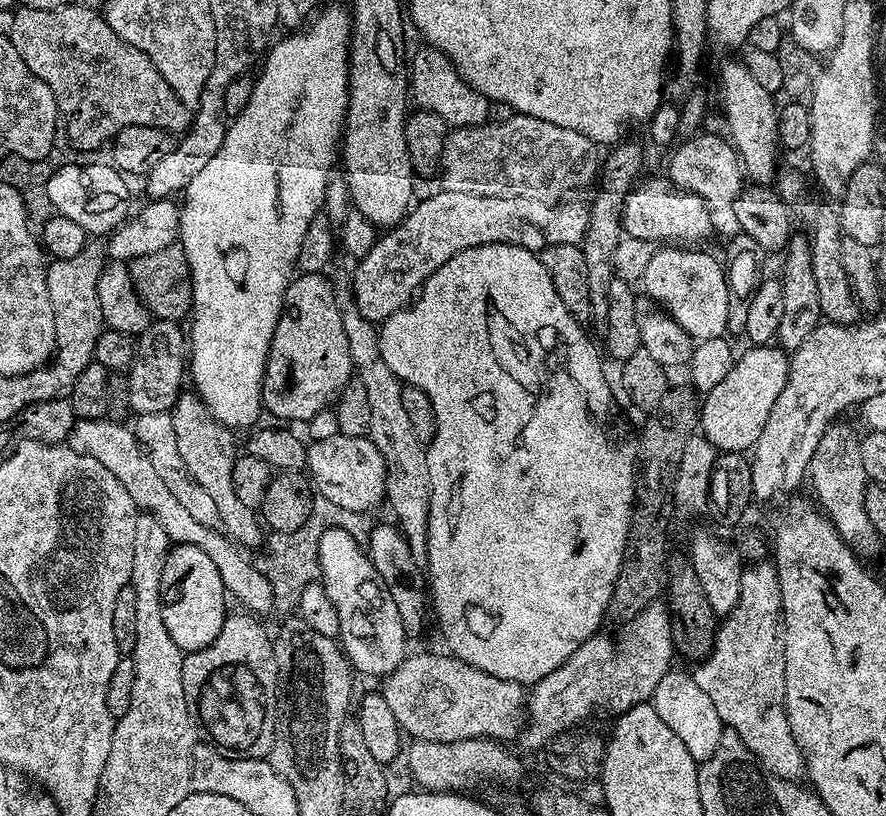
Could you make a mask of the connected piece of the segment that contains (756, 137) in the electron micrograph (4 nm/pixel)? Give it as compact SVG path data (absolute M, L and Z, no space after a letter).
M743 59L728 60L720 70L720 80L724 83L724 110L728 114L728 132L731 143L740 153L743 171L753 181L768 182L777 175L776 148L781 147L778 134L778 104L775 104L773 93L758 83L758 78L750 74Z

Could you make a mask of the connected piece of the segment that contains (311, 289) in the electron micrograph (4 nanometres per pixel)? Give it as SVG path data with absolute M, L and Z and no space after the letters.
M306 272L297 275L289 284L284 295L284 309L280 311L280 321L272 335L272 345L268 351L268 365L264 371L264 398L262 408L265 413L277 416L277 421L300 420L306 422L314 418L324 408L332 408L340 397L340 392L353 379L354 369L350 358L350 346L346 346L346 330L342 330L342 314L338 310L336 289L327 275Z

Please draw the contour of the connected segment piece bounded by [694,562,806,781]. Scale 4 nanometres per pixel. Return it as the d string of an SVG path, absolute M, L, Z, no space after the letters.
M756 562L753 568L745 567L743 569L740 581L742 582L742 590L740 591L740 598L732 611L723 617L722 623L716 630L716 645L712 647L711 652L699 661L700 664L694 669L694 675L698 686L702 686L702 690L706 690L706 694L710 694L710 700L718 706L718 714L725 722L729 729L732 728L740 735L739 743L744 745L761 763L770 767L771 775L780 776L783 780L795 780L800 778L800 775L805 775L806 772L806 757L801 752L799 744L796 741L796 735L792 733L792 727L788 721L788 698L787 698L787 682L786 676L786 646L788 645L788 628L785 625L784 616L784 599L780 595L780 577L776 574L775 563L768 562L768 564L760 564L764 562Z

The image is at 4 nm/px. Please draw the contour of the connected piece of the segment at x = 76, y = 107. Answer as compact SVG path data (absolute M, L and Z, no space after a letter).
M73 2L65 8L55 8L54 10L30 10L26 7L19 9L20 13L12 20L12 32L10 31L10 39L14 47L18 50L18 54L22 58L22 62L26 62L26 66L38 78L42 78L42 82L46 82L46 86L50 86L50 94L54 94L54 102L59 119L62 121L62 128L68 131L68 140L76 148L81 148L84 152L92 152L95 148L100 148L115 140L117 134L123 128L130 126L154 126L155 128L164 128L167 132L173 134L183 134L187 132L189 124L192 123L193 113L188 107L181 102L174 94L172 87L166 82L166 78L162 78L162 74L154 66L154 62L142 50L138 50L133 44L128 44L120 38L114 30L110 30L110 26L104 21L103 15L95 8L83 8Z

